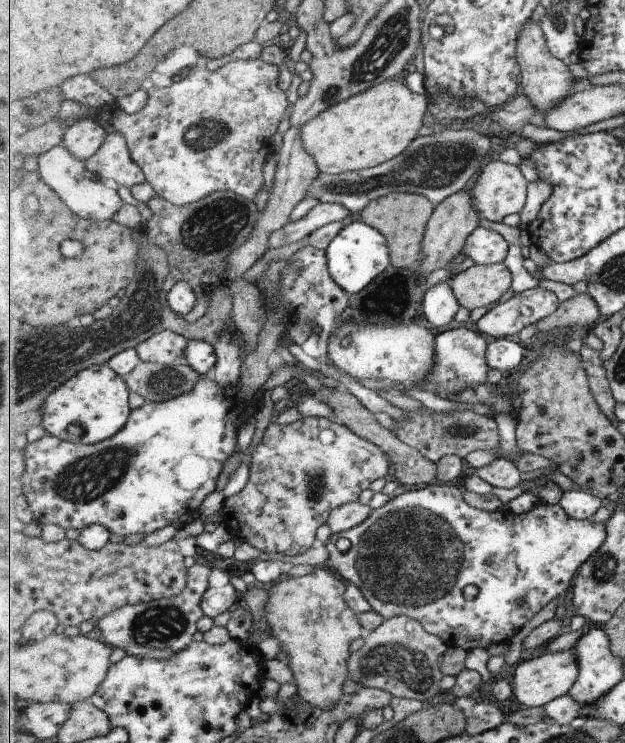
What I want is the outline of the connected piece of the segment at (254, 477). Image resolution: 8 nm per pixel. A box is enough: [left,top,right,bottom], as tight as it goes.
[221,417,391,556]

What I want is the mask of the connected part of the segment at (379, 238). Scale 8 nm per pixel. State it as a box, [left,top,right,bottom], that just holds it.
[326,220,392,295]

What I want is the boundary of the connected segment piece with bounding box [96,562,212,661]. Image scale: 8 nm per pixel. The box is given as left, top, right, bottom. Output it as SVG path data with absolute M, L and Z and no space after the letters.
M200 562L189 566L187 568L188 587L186 592L178 597L139 605L127 604L99 618L96 626L105 643L113 648L122 648L127 655L139 658L151 657L160 661L169 660L173 655L191 646L194 643L193 636L198 631L198 622L205 615L202 600L204 594L210 589L211 569Z

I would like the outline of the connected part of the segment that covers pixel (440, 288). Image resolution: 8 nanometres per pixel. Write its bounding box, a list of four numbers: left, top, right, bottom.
[423,281,460,331]

